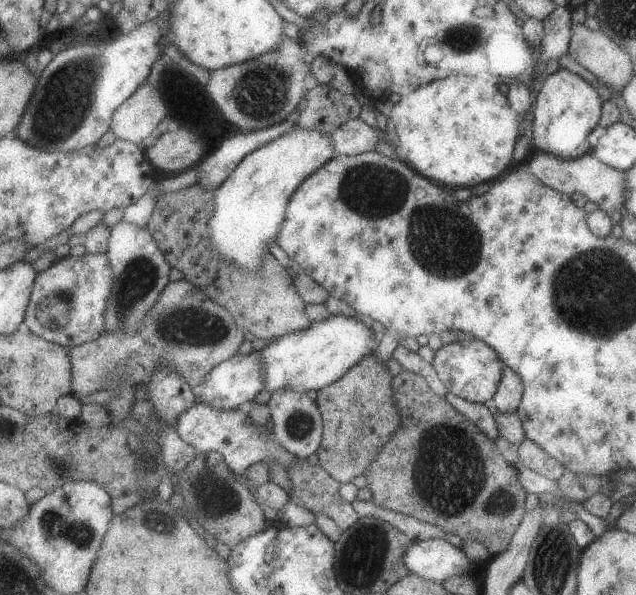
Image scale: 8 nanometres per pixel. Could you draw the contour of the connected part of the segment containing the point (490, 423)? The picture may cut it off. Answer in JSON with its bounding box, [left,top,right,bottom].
[446,392,500,439]

